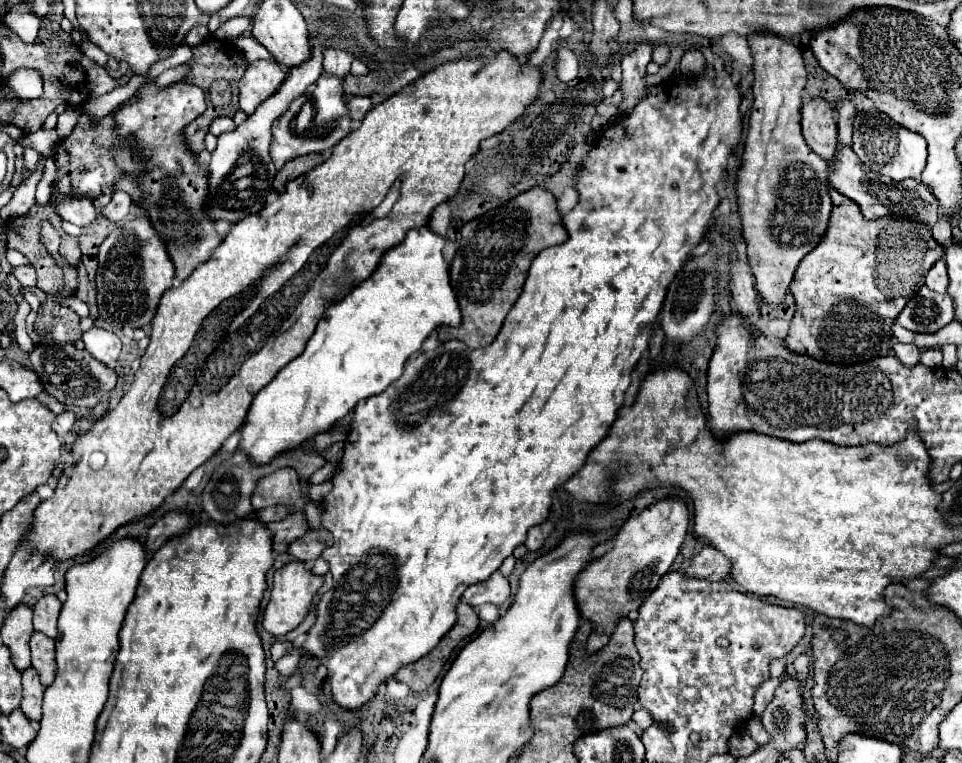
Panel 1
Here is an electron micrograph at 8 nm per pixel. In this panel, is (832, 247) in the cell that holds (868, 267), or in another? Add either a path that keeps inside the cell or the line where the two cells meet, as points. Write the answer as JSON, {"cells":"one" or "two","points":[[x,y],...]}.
{"cells":"one","points":[[849,268]]}

